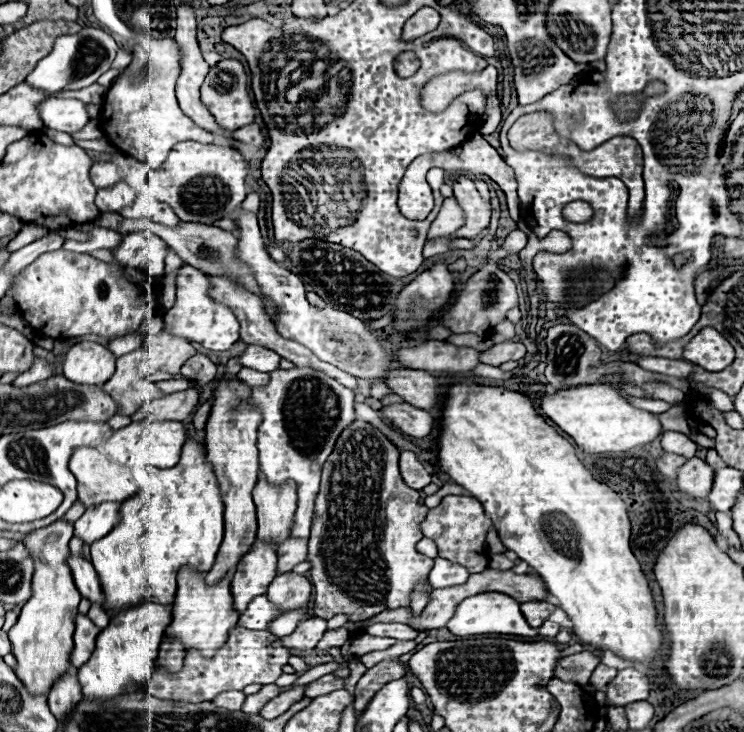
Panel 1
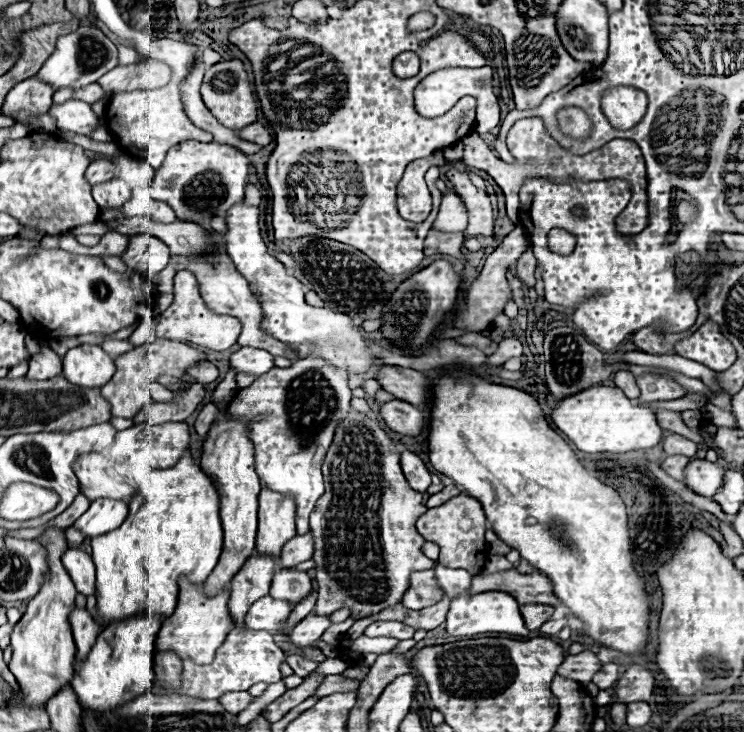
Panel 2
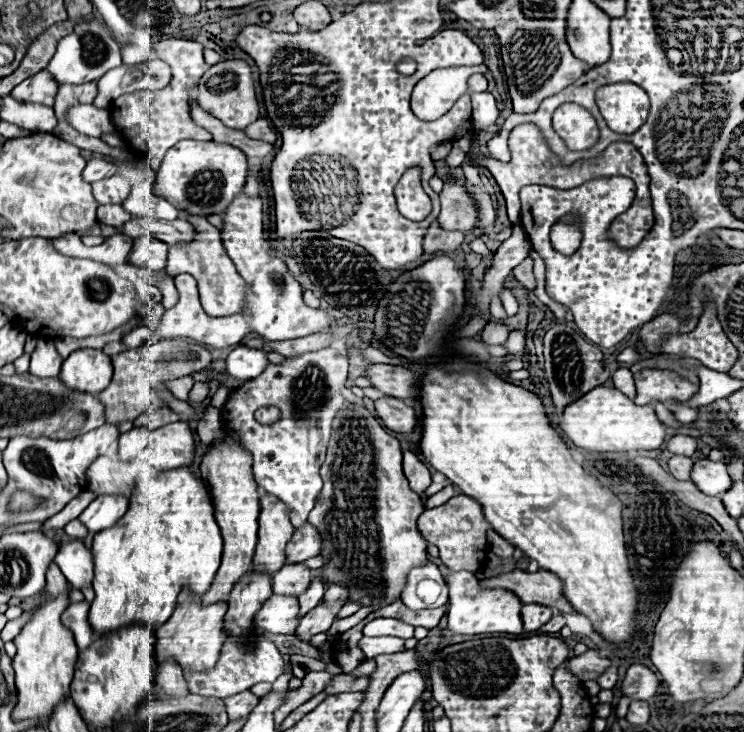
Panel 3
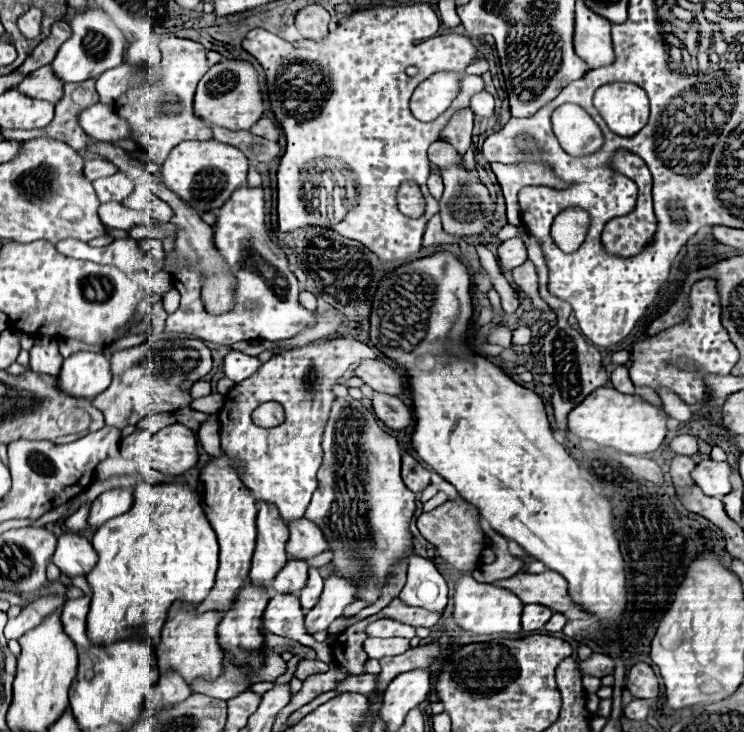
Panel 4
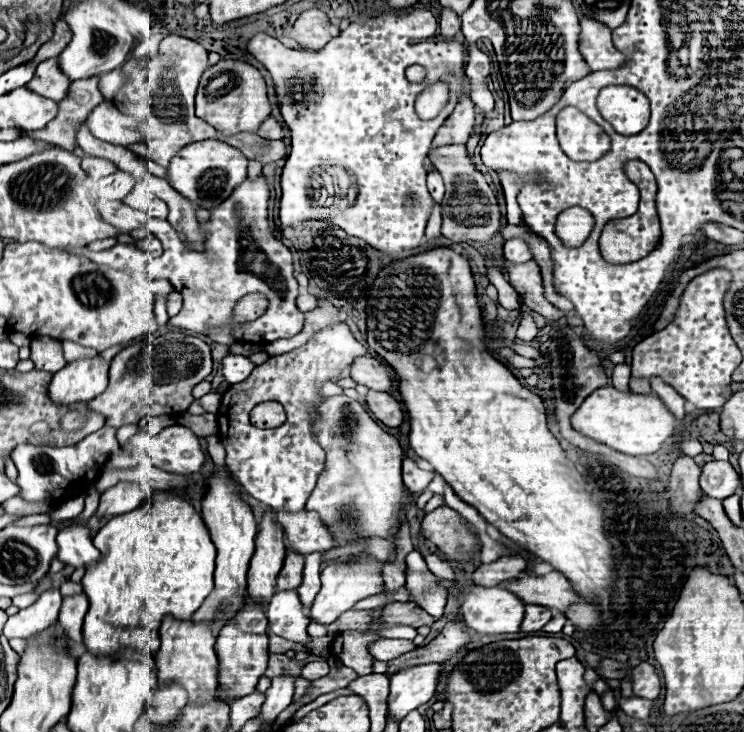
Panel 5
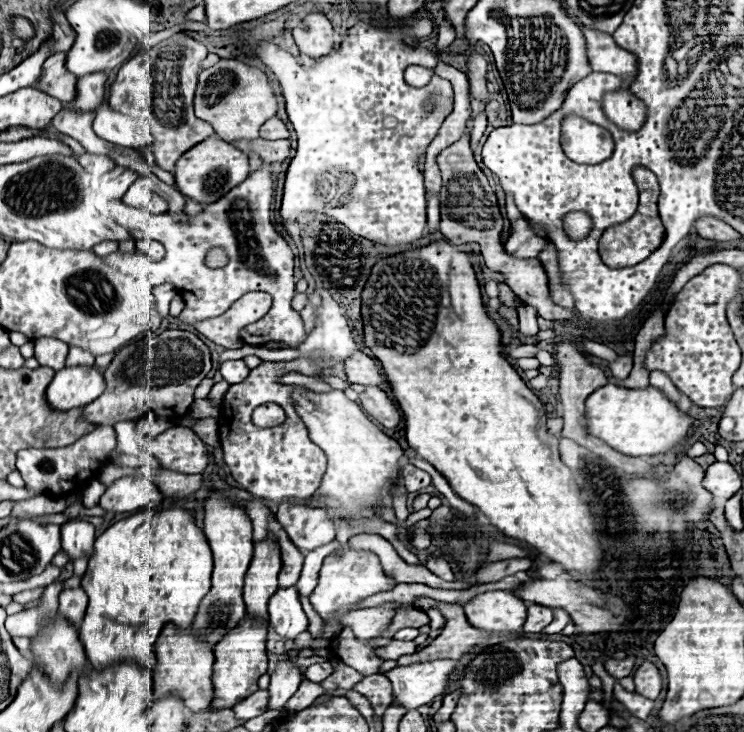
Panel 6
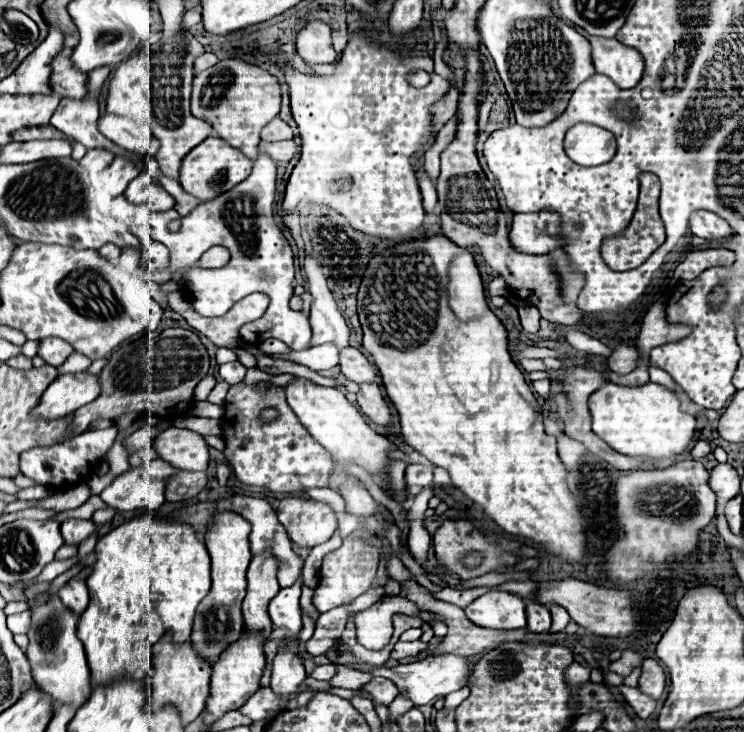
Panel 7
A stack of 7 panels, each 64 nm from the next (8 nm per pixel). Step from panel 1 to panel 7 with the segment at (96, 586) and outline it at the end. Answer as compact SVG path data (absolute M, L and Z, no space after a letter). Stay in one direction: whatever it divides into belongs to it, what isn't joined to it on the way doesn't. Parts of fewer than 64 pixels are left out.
M76 518L64 520L60 524L60 530L62 530L66 544L80 544L82 540L86 540L94 532L94 528L96 526L92 520L76 520Z

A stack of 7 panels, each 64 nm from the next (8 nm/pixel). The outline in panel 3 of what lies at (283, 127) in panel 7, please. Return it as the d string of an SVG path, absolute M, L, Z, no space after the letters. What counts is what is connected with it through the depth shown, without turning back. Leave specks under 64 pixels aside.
M268 118L256 120L256 122L250 124L244 132L246 132L246 136L256 138L256 140L264 140L264 142L276 142L276 136L278 136L276 128L272 126L272 122L270 122Z

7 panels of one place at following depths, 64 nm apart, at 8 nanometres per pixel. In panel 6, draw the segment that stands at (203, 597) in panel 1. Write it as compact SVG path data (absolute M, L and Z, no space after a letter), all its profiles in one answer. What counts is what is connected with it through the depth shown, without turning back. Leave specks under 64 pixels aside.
M166 624L158 638L158 644L156 644L156 666L154 666L154 690L156 692L152 692L148 708L160 696L170 696L168 692L172 692L184 700L184 706L190 710L188 714L208 708L214 698L212 664L214 664L214 652L208 648L206 642L198 640L192 632L180 634L176 630L176 626Z

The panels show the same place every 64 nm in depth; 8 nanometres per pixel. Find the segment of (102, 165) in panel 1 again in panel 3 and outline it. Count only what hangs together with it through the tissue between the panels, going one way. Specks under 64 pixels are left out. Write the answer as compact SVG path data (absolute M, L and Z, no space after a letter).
M92 158L92 160L88 160L88 164L86 164L82 176L84 176L86 182L96 182L96 180L114 176L116 172L118 172L116 164L106 162L106 160L100 160L100 158Z

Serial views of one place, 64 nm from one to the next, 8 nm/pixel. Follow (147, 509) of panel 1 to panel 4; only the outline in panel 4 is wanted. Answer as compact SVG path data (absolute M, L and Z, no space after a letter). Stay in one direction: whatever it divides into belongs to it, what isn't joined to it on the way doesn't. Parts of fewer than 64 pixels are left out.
M124 458L124 460L132 462L132 468L128 468L126 474L116 476L142 474L144 482L133 486L134 506L130 508L130 512L108 520L108 524L102 524L92 538L92 546L98 552L98 564L86 576L92 588L92 604L86 624L92 646L108 646L112 642L128 638L148 640L152 646L156 646L160 642L160 628L166 620L170 606L174 602L182 602L182 608L196 608L212 590L214 576L218 570L216 534L204 516L200 498L184 482L184 478L176 476L170 484L152 486L148 482L148 476L156 468L152 468L144 458Z

